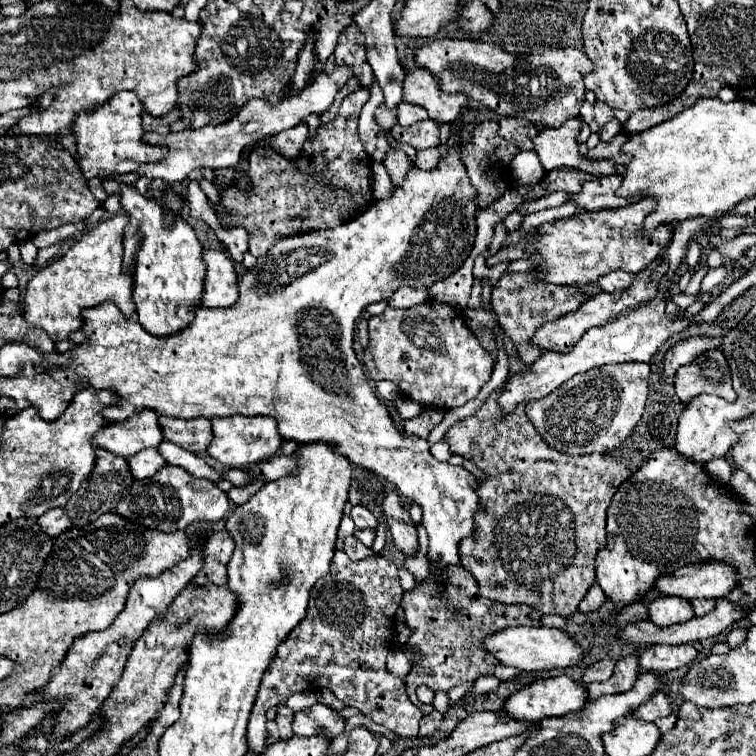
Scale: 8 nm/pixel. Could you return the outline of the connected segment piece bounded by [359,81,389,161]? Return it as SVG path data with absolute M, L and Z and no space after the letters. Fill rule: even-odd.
M373 81L369 85L369 93L371 93L371 103L367 103L361 111L361 119L359 119L359 135L361 141L369 153L369 157L373 161L381 161L381 157L385 155L387 147L389 147L389 137L387 133L381 131L381 127L375 123L375 109L383 103L383 95L381 95L381 87L377 81Z

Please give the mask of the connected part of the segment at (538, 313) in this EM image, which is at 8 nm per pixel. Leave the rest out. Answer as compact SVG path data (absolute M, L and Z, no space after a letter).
M505 273L499 279L497 287L493 289L491 305L493 305L493 311L497 315L497 321L499 321L501 329L519 347L519 357L529 367L541 355L541 351L531 345L531 337L533 337L535 329L539 329L547 321L559 319L561 315L565 315L569 311L575 311L585 299L587 297L575 287L551 285L551 283L549 285L547 283L535 283L533 275L529 275L529 273Z

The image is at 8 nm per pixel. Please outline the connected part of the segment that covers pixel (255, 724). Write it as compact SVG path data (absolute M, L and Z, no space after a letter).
M335 551L331 573L323 579L319 579L313 587L313 595L309 599L309 609L305 619L287 635L287 639L277 647L275 659L269 663L269 669L263 675L255 707L251 711L249 727L247 727L247 739L249 747L259 755L265 751L265 709L281 705L287 701L289 695L299 691L313 691L319 687L327 687L337 695L337 699L343 705L355 707L361 713L365 713L375 723L387 727L399 737L417 737L419 721L423 713L417 705L413 705L405 693L405 681L401 677L395 677L385 667L385 657L393 647L393 617L395 611L401 605L403 589L399 583L397 567L385 559L383 555L371 555L363 561L351 561L343 551Z

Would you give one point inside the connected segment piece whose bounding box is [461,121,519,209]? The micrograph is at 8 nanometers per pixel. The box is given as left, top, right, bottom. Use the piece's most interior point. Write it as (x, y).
(485, 140)

